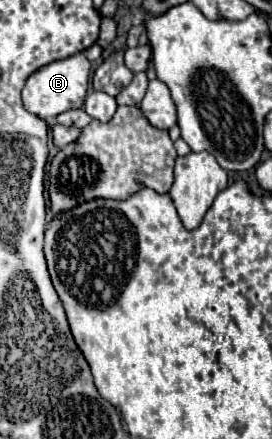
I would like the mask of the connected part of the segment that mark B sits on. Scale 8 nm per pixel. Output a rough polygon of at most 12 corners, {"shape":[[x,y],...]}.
{"shape":[[83,53],[39,67],[23,87],[27,111],[51,121],[83,107]]}

